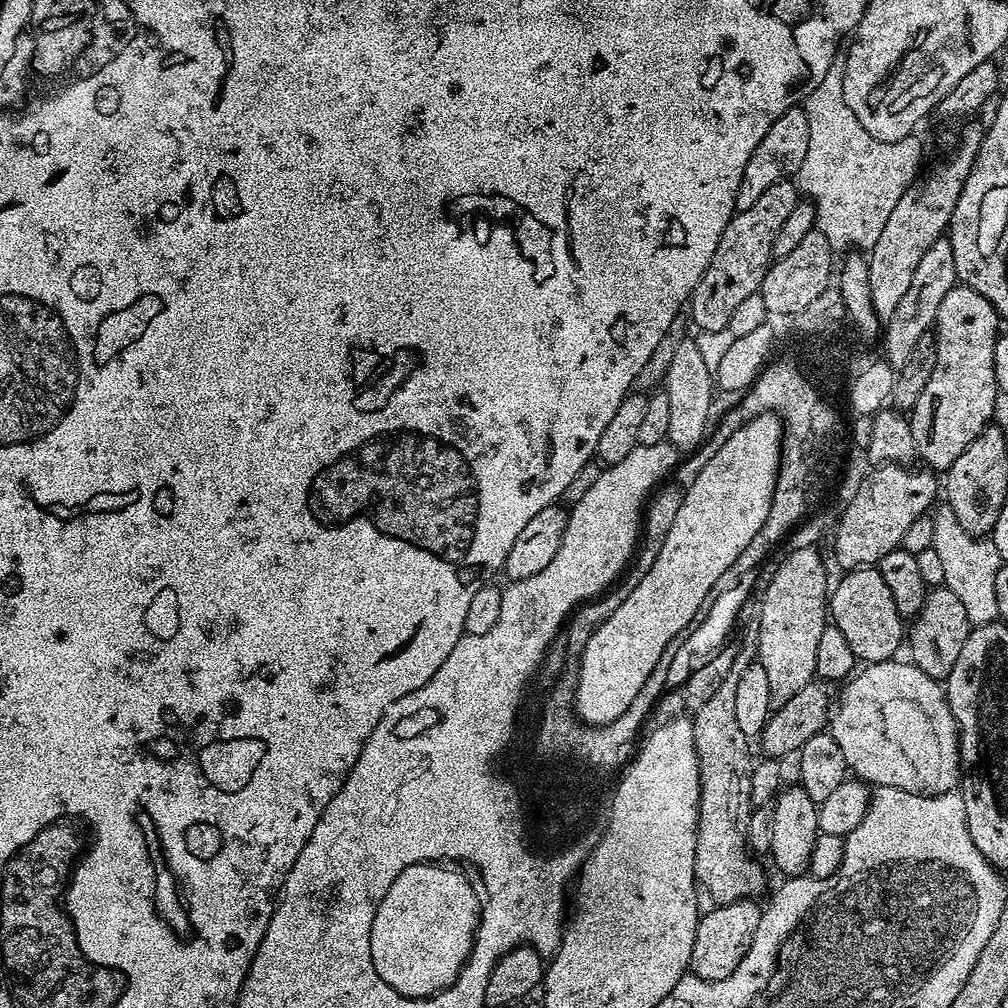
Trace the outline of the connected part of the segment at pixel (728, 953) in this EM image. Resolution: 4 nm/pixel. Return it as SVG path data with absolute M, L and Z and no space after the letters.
M755 899L739 900L733 904L712 906L697 919L694 934L694 950L690 954L691 975L703 980L721 980L738 967L738 962L746 958L750 950L750 942L754 942L754 934L758 930L758 922L762 911Z

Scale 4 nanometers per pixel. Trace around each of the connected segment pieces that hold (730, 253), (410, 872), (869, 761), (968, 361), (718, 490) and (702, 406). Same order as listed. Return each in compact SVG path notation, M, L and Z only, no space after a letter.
M791 179L774 182L774 186L769 186L758 197L758 202L750 206L750 210L736 212L726 230L722 230L722 238L718 238L718 250L714 250L710 266L706 266L698 286L694 286L692 291L692 320L700 332L717 332L728 327L734 309L745 298L750 298L750 294L759 292L762 278L768 273L768 265L774 259L774 238L778 238L778 230L782 230L797 199L798 188Z
M411 864L379 903L371 923L371 961L378 976L404 997L424 999L456 980L476 922L476 900L466 884L467 877L464 872L456 876Z
M893 658L861 667L843 685L840 705L830 712L830 735L842 750L849 769L872 786L901 788L919 796L937 796L957 787L960 767L960 730L948 705L945 689L937 680L922 674L907 659Z
M957 286L952 288L942 298L942 306L938 306L938 314L934 325L936 338L936 361L934 374L930 374L930 382L926 382L926 390L918 398L918 402L910 410L912 433L916 443L916 455L932 470L946 470L954 466L956 459L982 434L984 428L989 427L992 411L996 408L998 393L994 382L994 346L1002 335L1002 321L994 306L982 294L973 288Z
M764 412L734 430L734 434L726 438L722 450L713 452L710 462L706 462L683 489L674 522L670 522L662 550L654 558L653 566L642 582L629 590L626 600L593 630L580 655L574 711L585 725L609 724L625 713L662 654L669 651L677 637L689 631L690 620L698 613L698 606L713 589L714 582L738 562L742 550L746 550L754 534L762 530L762 522L766 522L770 514L776 475L780 472L780 445L783 443L784 421L775 412Z
M685 338L678 342L670 370L666 370L662 391L670 398L670 430L667 443L676 447L677 453L687 454L700 447L710 428L708 415L712 412L712 392L714 393L714 372L706 366L702 350L698 350L695 339Z

